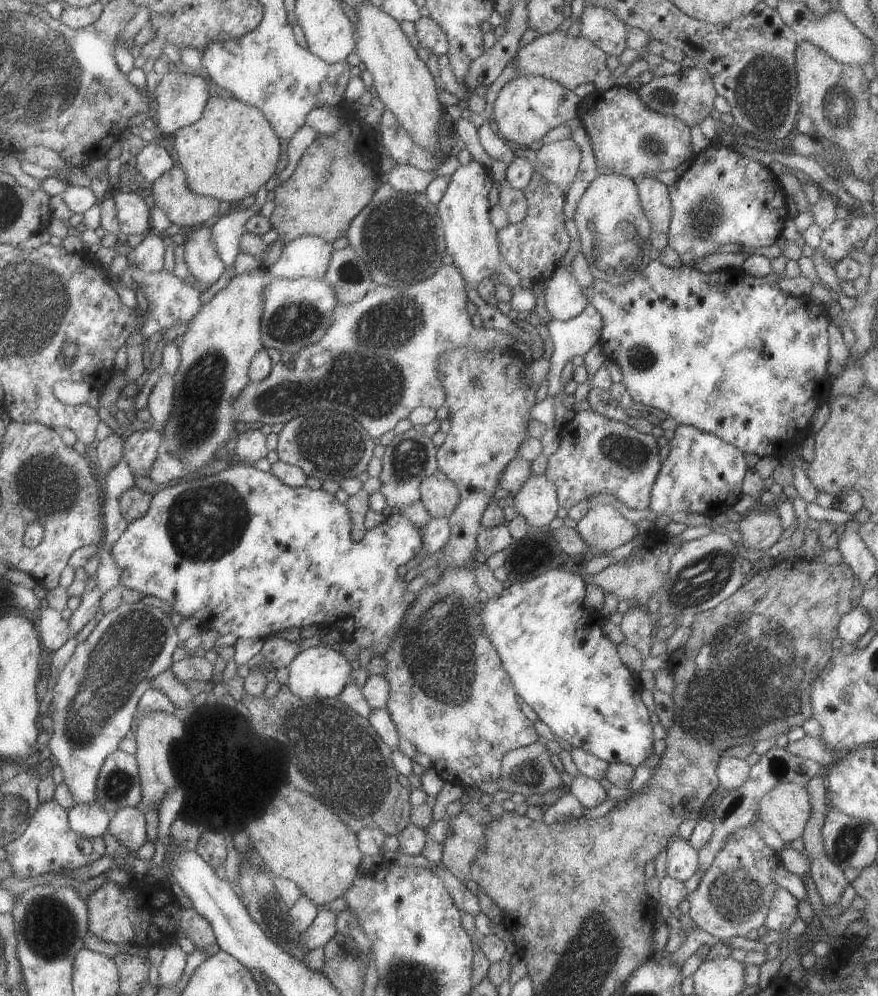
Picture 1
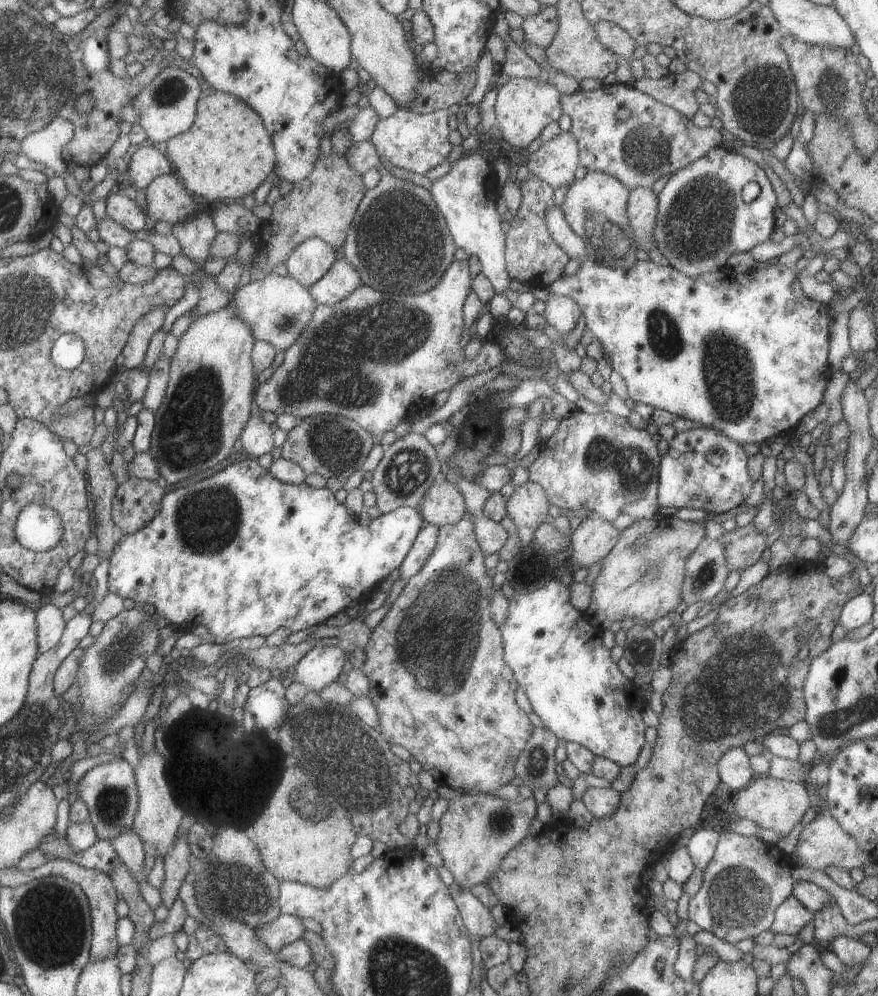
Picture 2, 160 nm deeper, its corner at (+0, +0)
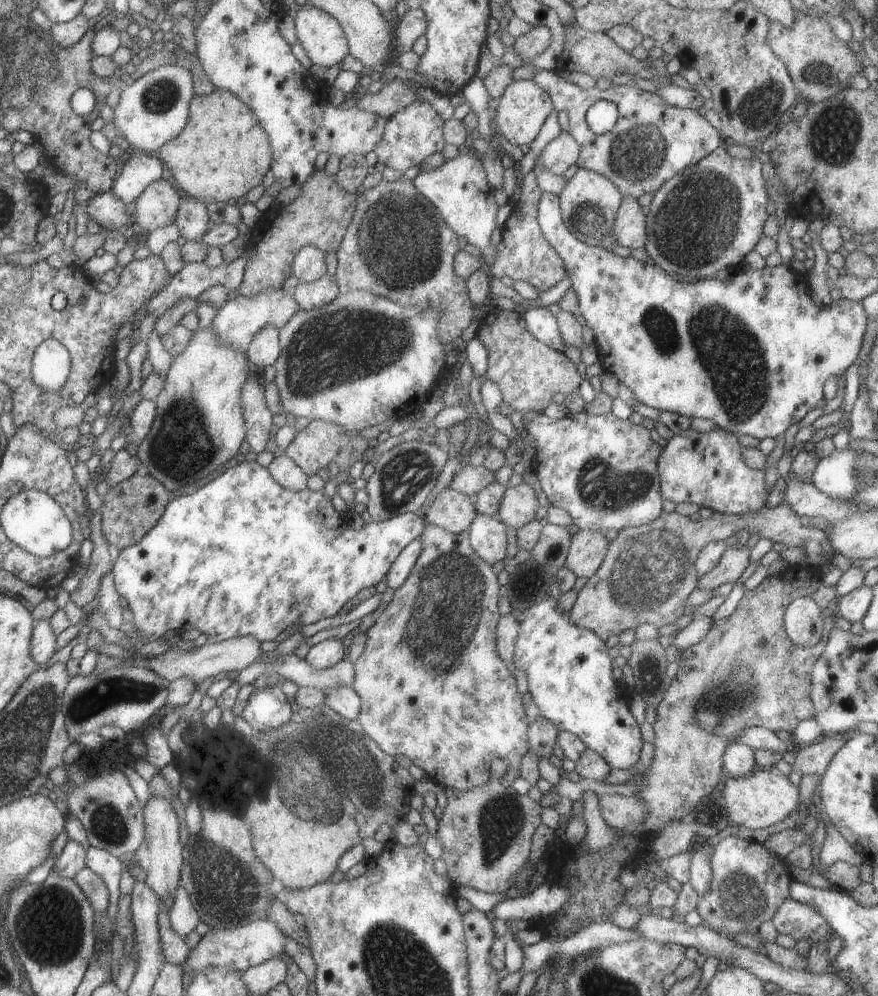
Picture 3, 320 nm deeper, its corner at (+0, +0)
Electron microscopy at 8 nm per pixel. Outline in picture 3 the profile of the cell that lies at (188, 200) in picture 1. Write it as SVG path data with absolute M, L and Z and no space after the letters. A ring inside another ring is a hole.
M159 179L149 183L134 200L135 208L131 215L139 236L173 223L179 199L179 193L167 180Z

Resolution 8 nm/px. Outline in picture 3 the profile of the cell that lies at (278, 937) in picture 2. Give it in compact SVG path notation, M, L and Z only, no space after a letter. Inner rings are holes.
M267 919L253 921L232 929L211 929L200 938L193 948L189 949L188 957L185 958L184 963L179 968L181 968L182 973L184 971L191 972L193 977L208 966L225 968L240 973L246 968L273 959L281 953L285 939L286 936Z

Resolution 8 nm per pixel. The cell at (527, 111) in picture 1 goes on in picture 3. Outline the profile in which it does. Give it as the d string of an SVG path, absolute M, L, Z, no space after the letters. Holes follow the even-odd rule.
M529 79L512 80L499 97L492 130L499 138L507 140L510 144L530 144L553 109L551 97L538 84Z

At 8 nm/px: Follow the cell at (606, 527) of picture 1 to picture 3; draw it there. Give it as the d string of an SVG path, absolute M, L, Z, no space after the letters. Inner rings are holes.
M578 530L570 537L570 545L564 566L576 577L589 578L604 559L608 542L603 533Z

